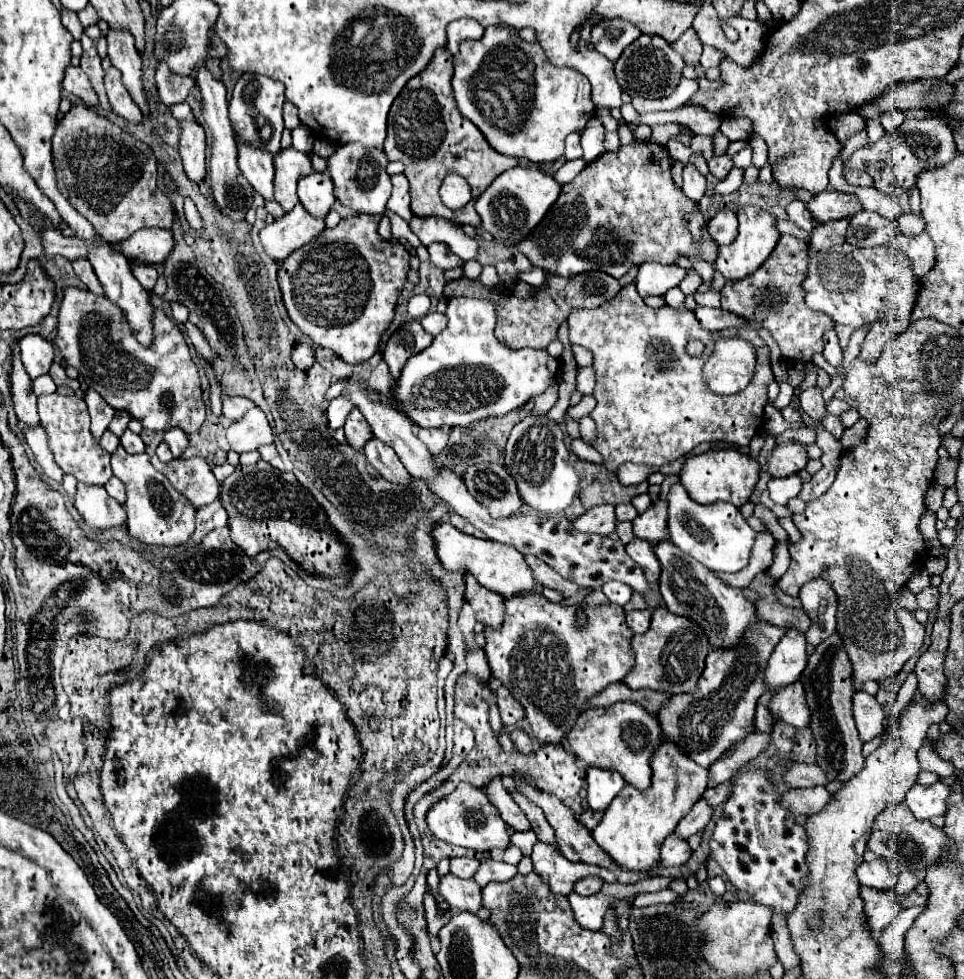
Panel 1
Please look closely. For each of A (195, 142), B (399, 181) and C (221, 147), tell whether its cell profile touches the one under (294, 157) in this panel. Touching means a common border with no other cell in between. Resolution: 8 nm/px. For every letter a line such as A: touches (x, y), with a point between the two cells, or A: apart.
A: apart
B: apart
C: apart

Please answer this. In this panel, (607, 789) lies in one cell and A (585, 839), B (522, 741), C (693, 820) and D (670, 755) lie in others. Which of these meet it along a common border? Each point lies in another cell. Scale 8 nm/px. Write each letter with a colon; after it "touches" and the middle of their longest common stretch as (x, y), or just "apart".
A: apart
B: apart
C: apart
D: touches (614, 797)

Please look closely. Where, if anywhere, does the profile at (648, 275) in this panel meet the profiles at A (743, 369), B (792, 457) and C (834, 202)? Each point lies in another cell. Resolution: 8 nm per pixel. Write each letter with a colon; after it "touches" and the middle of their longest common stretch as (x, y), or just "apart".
A: apart
B: apart
C: apart

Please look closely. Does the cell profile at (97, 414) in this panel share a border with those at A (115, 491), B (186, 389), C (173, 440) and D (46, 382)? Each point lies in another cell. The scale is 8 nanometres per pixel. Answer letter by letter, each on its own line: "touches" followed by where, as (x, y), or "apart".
A: apart
B: touches (103, 398)
C: apart
D: apart

